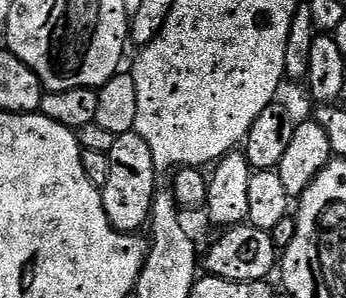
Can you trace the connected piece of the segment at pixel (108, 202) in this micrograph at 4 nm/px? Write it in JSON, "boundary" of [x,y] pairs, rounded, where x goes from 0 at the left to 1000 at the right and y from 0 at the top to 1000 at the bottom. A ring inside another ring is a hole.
{"boundary":[[[364,443],[335,456],[327,500],[312,510],[318,544],[315,611],[292,634],[306,725],[332,775],[393,782],[410,755],[428,748],[436,721],[439,678],[454,641],[448,587],[454,567],[439,503],[419,470],[390,443]]]}

